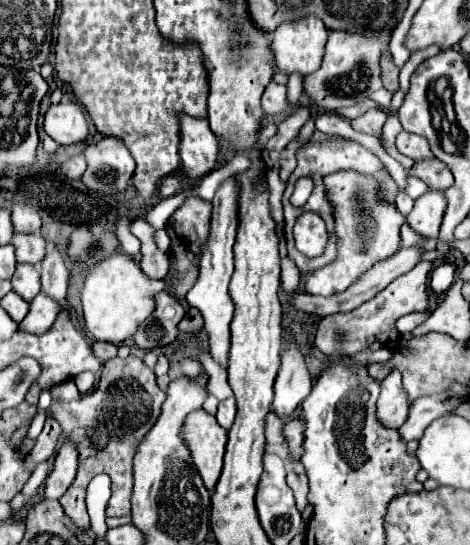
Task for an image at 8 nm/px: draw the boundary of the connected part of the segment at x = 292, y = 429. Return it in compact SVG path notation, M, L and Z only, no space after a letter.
M294 419L294 421L286 423L286 429L284 429L284 435L288 439L288 447L290 447L290 455L294 459L300 459L300 449L302 449L302 439L304 439L302 429L304 427L302 427L300 419Z

